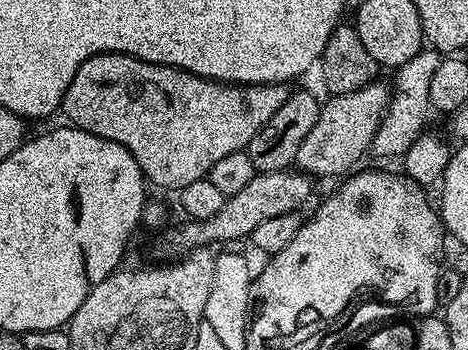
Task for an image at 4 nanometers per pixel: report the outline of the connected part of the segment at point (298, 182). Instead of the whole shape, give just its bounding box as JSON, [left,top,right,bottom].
[154,170,311,261]

